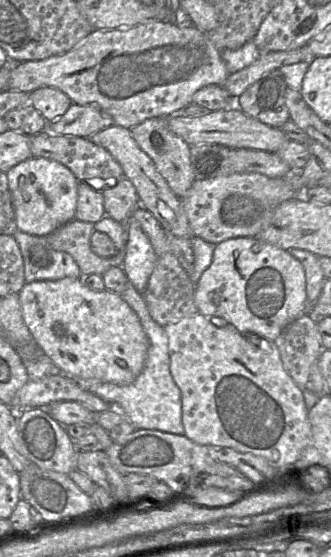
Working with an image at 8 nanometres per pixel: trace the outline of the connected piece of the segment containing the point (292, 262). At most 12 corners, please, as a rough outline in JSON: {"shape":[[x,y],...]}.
{"shape":[[258,238],[215,245],[198,313],[274,341],[308,313],[304,267]]}

